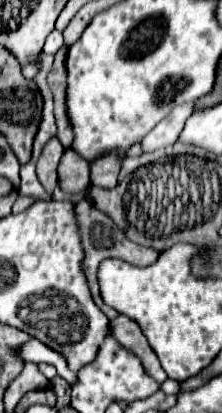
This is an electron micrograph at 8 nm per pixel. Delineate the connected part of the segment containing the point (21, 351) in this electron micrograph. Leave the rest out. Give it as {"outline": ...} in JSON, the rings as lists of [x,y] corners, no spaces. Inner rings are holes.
{"outline":[[[30,340],[26,344],[22,344],[18,348],[18,356],[24,360],[24,362],[48,362],[52,366],[56,366],[58,370],[58,376],[62,376],[70,386],[76,383],[76,374],[71,370],[68,370],[68,364],[66,364],[66,358],[62,354],[56,354],[52,352],[50,348],[46,348],[46,344],[42,344],[40,340]]]}

